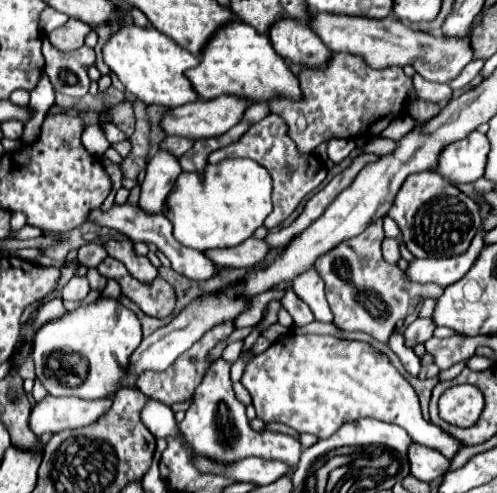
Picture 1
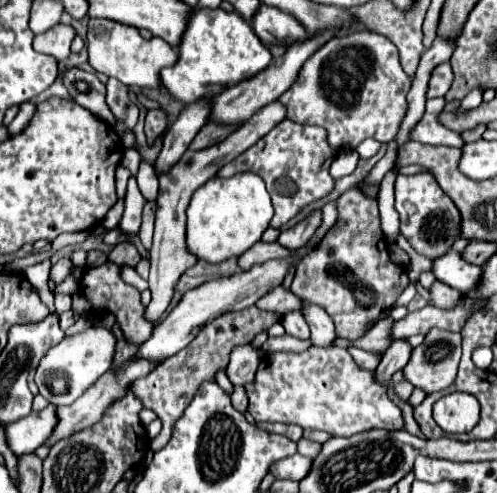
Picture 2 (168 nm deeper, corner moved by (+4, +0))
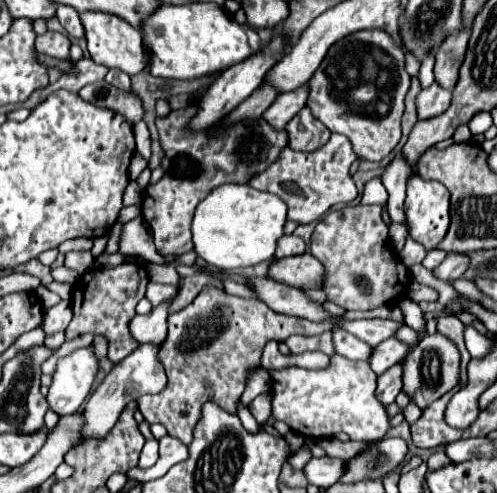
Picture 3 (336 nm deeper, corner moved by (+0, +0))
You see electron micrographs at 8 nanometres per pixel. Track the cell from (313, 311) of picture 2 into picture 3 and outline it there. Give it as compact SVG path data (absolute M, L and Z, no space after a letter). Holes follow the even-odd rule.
M336 327L332 329L332 343L334 343L334 351L346 359L352 361L366 361L372 347L364 345L364 341L360 341L358 337L354 337L352 333Z

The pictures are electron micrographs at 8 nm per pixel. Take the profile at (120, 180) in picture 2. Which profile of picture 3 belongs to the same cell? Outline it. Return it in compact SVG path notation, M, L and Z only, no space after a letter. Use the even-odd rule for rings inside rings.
M134 181L124 191L124 205L140 205L144 199L144 189L140 189Z

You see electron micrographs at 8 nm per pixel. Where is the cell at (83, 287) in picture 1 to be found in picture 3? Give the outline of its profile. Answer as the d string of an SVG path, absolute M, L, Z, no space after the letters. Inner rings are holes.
M60 301L58 305L50 307L46 311L46 317L44 317L44 331L46 331L46 335L56 333L60 329L66 329L68 323L70 323L70 319L72 319L70 301Z

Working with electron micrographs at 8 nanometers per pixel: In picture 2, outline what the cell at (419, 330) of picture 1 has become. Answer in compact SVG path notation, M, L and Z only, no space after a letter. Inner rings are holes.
M396 339L392 341L392 345L386 349L380 365L374 369L374 377L376 381L380 381L380 385L388 387L388 381L390 377L400 371L408 359L410 359L410 353L412 353L412 347L404 341L404 339Z

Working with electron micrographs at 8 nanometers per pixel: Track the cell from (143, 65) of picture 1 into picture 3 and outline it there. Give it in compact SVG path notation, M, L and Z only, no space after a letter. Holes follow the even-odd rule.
M80 13L80 19L86 29L88 51L94 63L108 69L120 69L130 77L138 75L144 69L144 39L138 29L132 29L132 25L110 13Z

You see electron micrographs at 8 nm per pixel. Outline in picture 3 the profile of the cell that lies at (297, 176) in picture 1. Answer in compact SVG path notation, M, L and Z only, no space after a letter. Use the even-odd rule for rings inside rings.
M332 133L328 143L314 151L296 151L286 145L270 167L248 179L248 185L278 195L288 205L288 221L312 223L318 221L330 207L342 203L348 205L358 195L358 189L348 171L356 159L358 155L352 151L350 141L340 133Z

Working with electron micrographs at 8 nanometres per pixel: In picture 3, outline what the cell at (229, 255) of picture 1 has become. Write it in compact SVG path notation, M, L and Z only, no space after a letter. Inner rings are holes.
M302 253L298 257L282 257L274 259L268 267L268 279L298 287L298 289L318 289L322 281L324 269L320 261L316 261L310 253Z

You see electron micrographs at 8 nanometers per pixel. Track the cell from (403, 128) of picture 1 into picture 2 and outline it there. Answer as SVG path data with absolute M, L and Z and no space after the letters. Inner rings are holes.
M366 139L366 141L362 141L362 143L356 147L356 153L360 155L360 159L370 159L378 149L380 149L380 143L378 143L378 141Z

